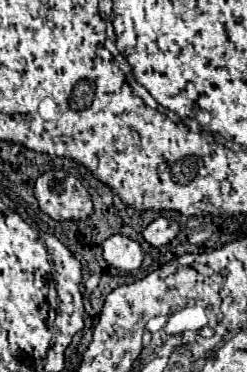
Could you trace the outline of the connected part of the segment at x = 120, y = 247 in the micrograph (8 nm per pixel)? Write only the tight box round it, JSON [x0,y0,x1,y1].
[102,235,144,271]

